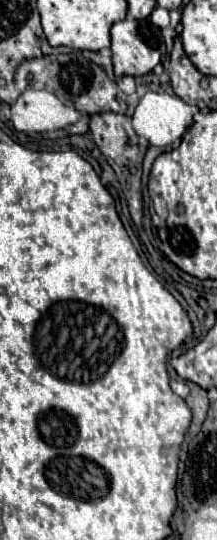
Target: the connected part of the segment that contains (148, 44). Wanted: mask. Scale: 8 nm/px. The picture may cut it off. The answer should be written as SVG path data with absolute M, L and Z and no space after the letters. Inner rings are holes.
M125 18L111 28L111 50L113 50L113 68L115 76L143 76L149 74L159 62L163 54L163 38L161 32L151 20L135 20Z

